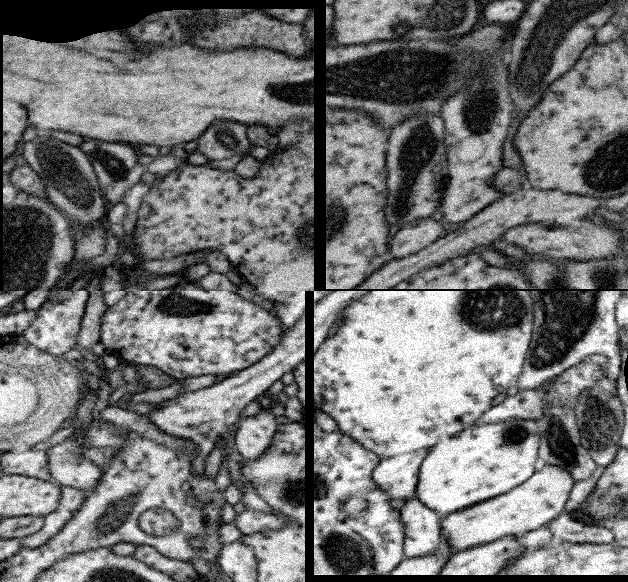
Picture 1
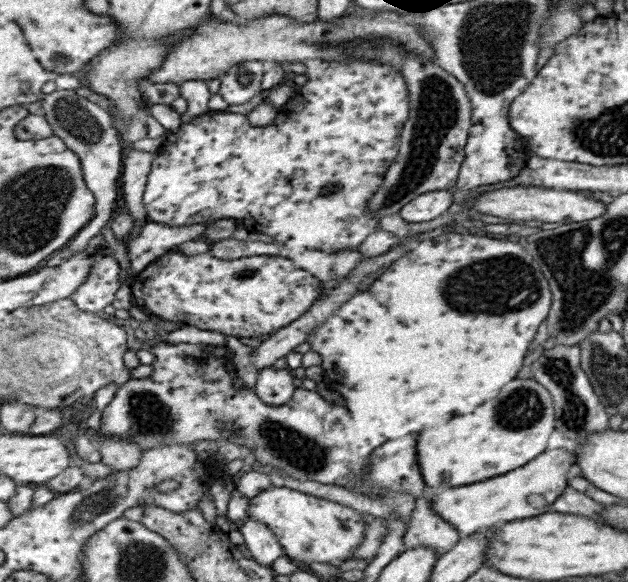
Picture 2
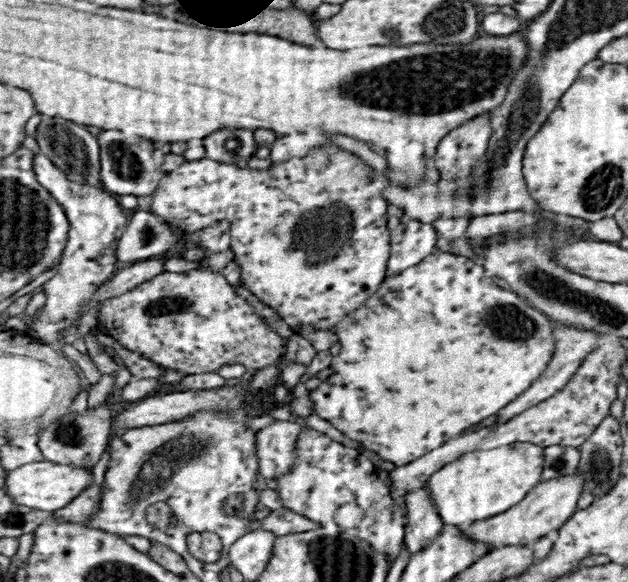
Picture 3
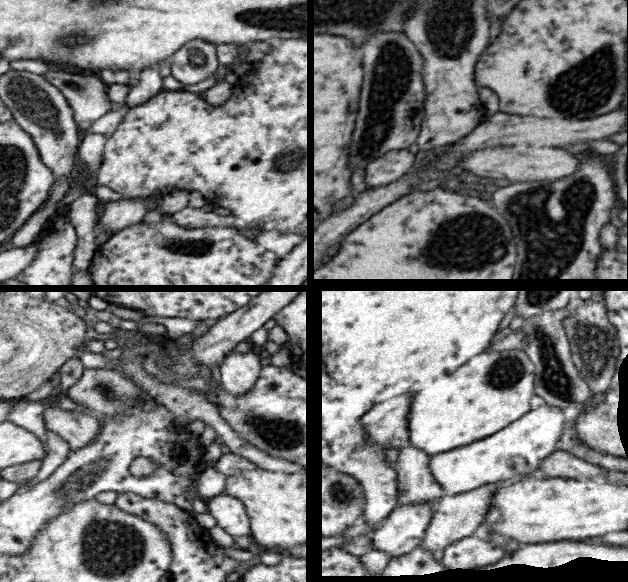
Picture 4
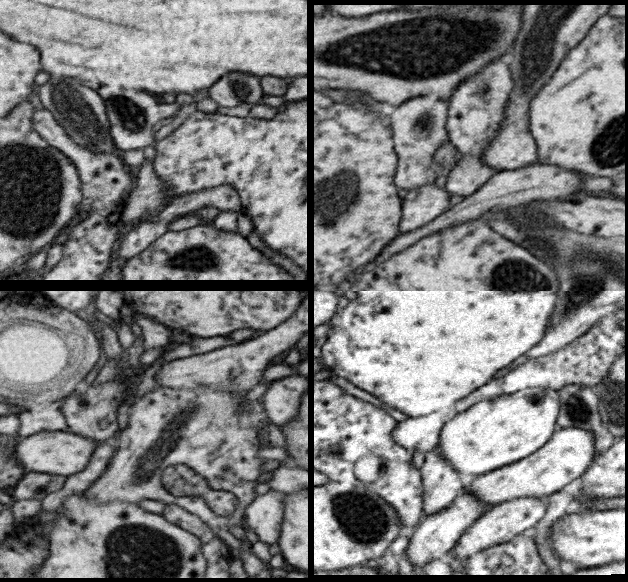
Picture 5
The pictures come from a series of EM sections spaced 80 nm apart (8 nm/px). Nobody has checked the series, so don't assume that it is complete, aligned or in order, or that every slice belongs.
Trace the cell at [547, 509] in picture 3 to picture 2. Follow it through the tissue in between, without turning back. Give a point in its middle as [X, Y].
[475, 508]

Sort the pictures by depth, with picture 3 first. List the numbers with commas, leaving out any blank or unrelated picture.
3, 5, 1, 4, 2

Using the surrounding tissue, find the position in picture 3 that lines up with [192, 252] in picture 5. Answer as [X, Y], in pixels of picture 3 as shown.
[180, 297]

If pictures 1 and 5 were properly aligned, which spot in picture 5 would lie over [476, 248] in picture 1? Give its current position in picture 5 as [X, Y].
[482, 220]

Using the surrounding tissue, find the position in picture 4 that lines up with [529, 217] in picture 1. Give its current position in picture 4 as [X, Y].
[501, 144]

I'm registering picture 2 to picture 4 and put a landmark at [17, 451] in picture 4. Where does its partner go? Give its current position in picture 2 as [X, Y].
[53, 464]

